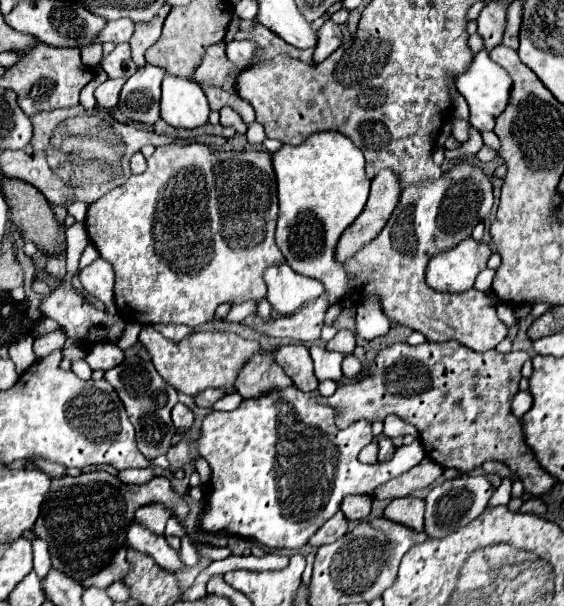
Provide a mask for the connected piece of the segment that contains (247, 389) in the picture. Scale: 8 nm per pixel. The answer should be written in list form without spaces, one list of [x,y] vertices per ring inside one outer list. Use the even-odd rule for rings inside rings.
[[[276,348],[268,352],[258,352],[240,368],[234,390],[242,398],[258,398],[260,394],[266,394],[266,390],[270,390],[272,386],[292,384],[292,380],[276,364],[272,352],[276,352]]]

